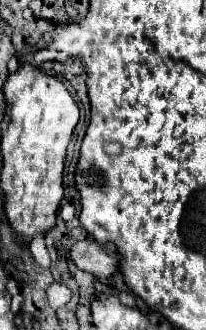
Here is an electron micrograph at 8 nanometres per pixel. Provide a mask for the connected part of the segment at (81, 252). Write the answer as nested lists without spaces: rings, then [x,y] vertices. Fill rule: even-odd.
[[[79,240],[69,250],[77,268],[95,274],[97,278],[109,278],[117,270],[117,248],[111,242],[99,244],[95,240]]]

